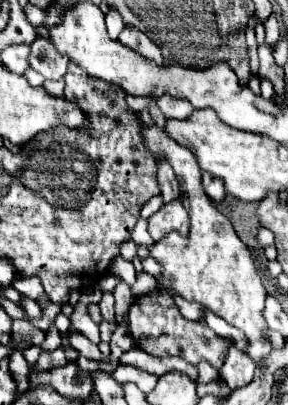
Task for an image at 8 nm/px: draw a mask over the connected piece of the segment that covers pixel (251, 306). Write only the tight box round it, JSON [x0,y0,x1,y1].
[142,126,272,362]

